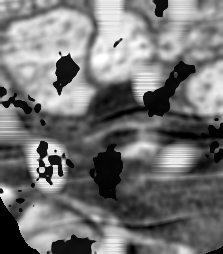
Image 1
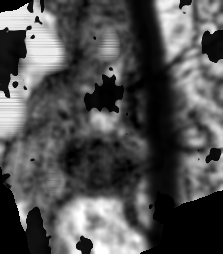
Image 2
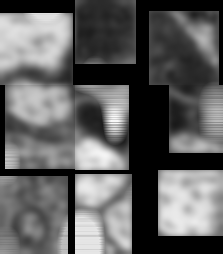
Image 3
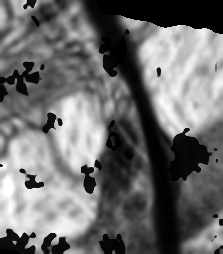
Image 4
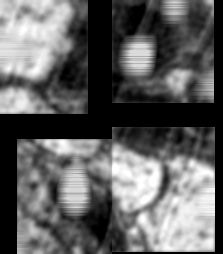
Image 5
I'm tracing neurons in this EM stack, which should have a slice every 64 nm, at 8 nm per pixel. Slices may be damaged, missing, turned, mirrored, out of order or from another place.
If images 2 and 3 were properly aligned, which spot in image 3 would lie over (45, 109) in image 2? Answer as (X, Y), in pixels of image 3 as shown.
(168, 42)

